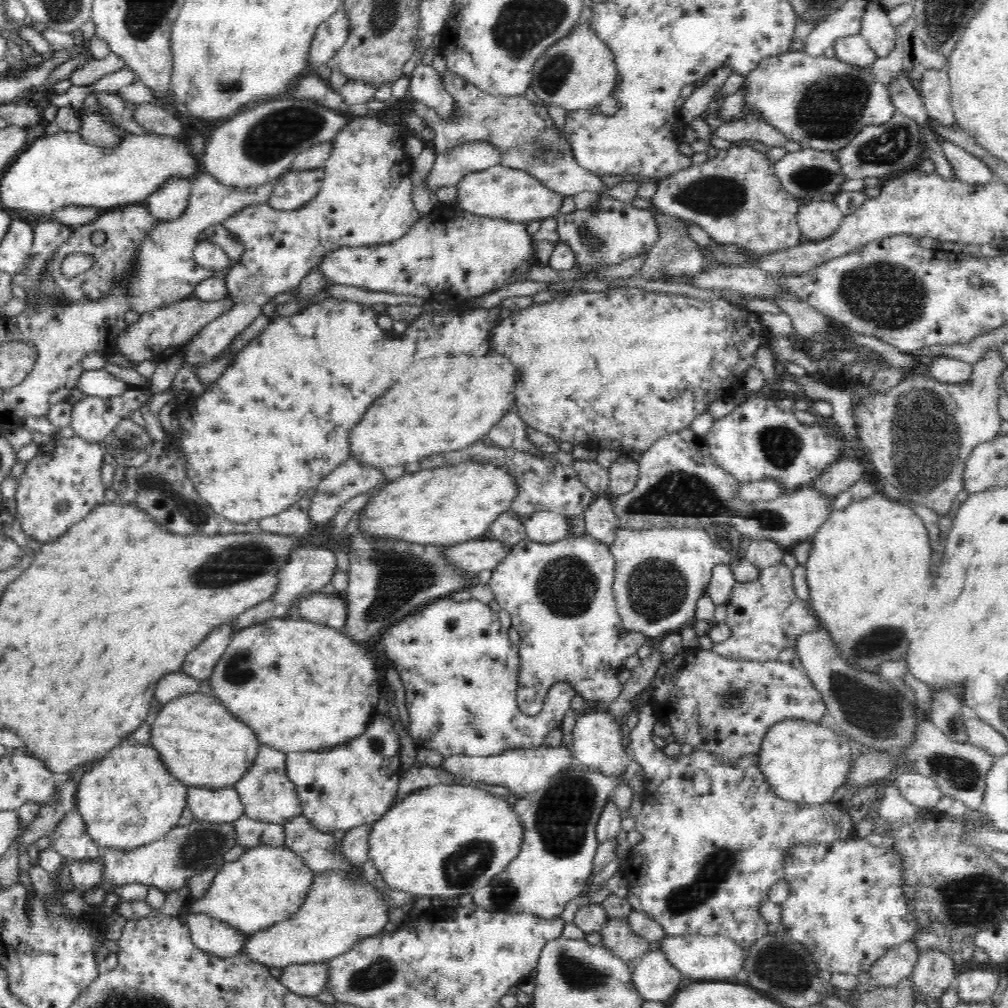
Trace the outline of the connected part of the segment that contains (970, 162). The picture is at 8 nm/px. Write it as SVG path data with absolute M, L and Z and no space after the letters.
M941 140L941 151L955 172L958 181L968 184L986 184L995 181L992 169L985 160L976 158L962 147Z

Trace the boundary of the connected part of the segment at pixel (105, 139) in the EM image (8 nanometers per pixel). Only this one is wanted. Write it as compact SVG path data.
M84 107L77 112L80 119L78 134L88 140L90 144L100 144L104 151L116 148L126 135L134 135L120 125L116 125L114 118L106 113L106 108L99 107L92 111L85 111Z

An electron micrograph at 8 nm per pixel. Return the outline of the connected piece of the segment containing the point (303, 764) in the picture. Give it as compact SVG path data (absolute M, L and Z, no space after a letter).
M376 711L366 731L347 744L325 751L290 752L285 756L285 767L289 780L296 785L301 812L317 830L330 833L334 830L349 831L363 824L370 825L394 804L403 771L400 763L401 740L393 721L398 721L396 712L383 714Z

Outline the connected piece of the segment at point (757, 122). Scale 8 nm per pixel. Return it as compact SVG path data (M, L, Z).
M746 116L739 120L736 119L731 123L722 123L718 127L714 128L715 136L722 138L722 140L757 140L776 148L782 148L789 141L785 138L783 132L772 127L764 118L756 118L756 116Z

